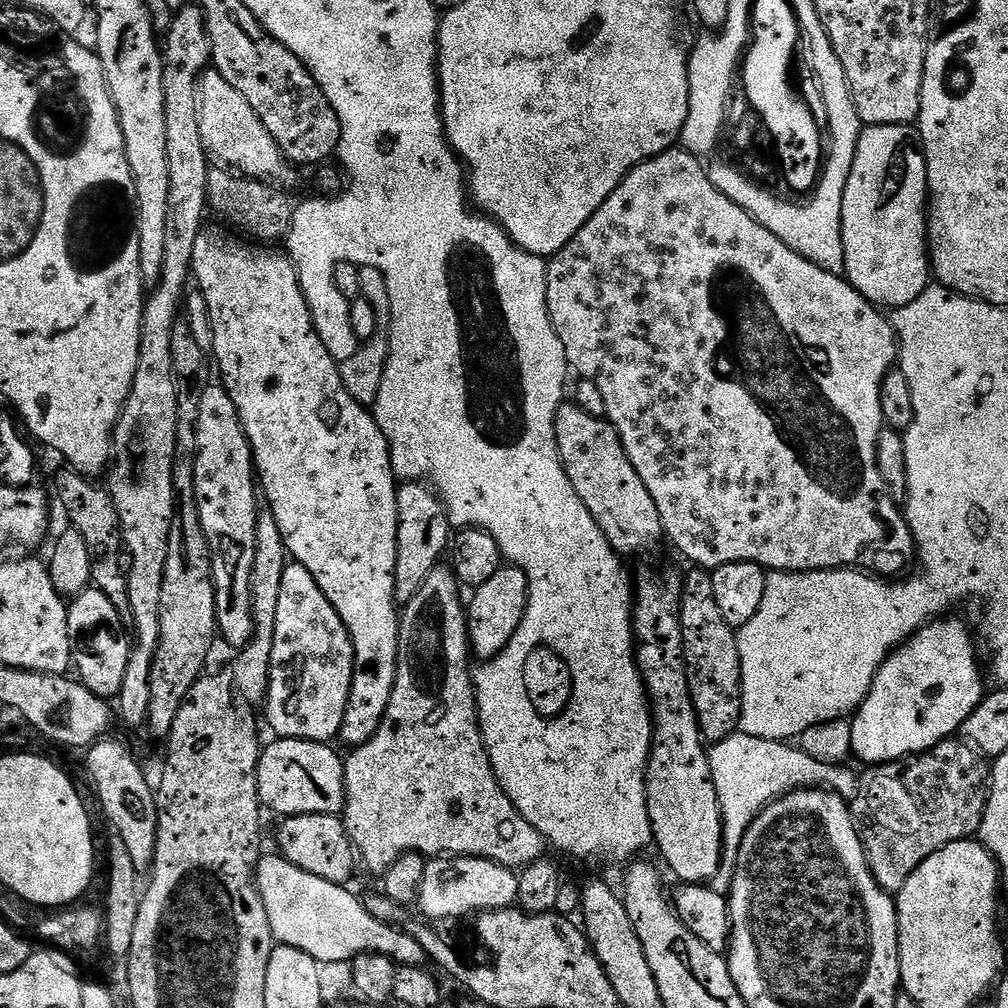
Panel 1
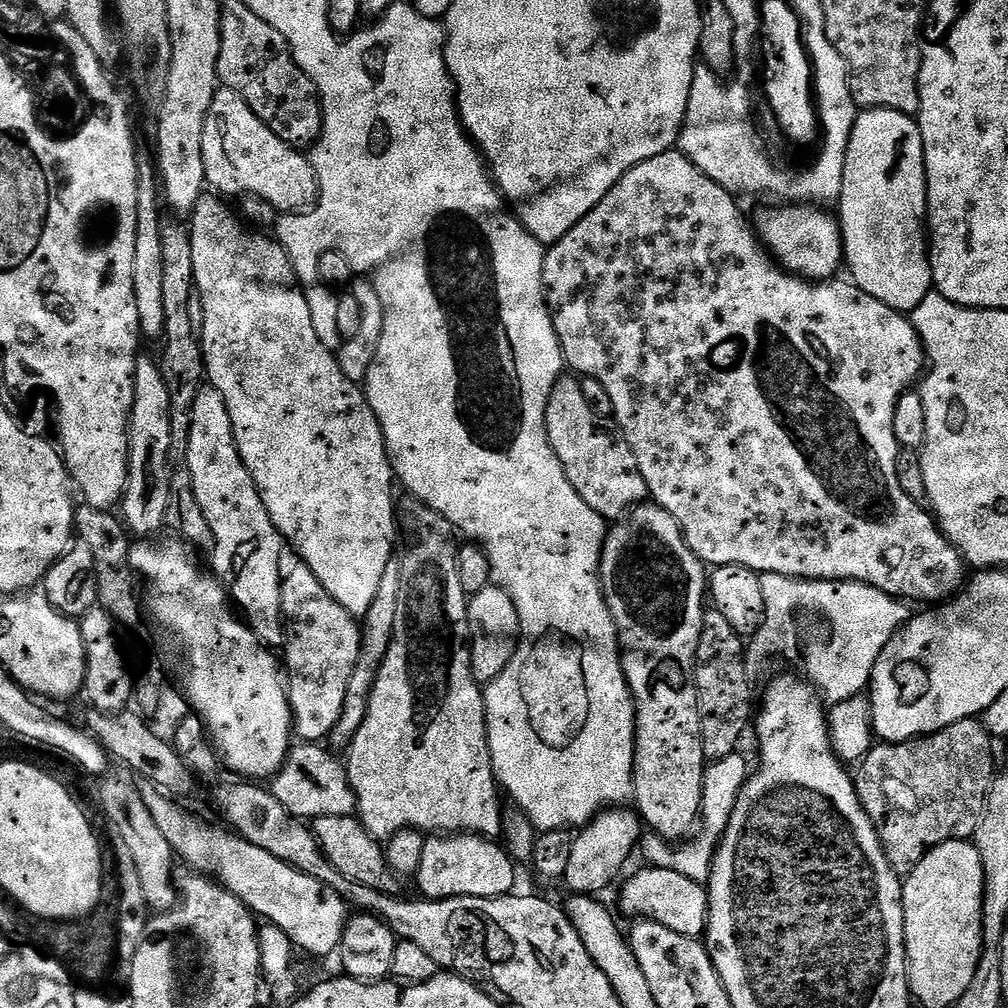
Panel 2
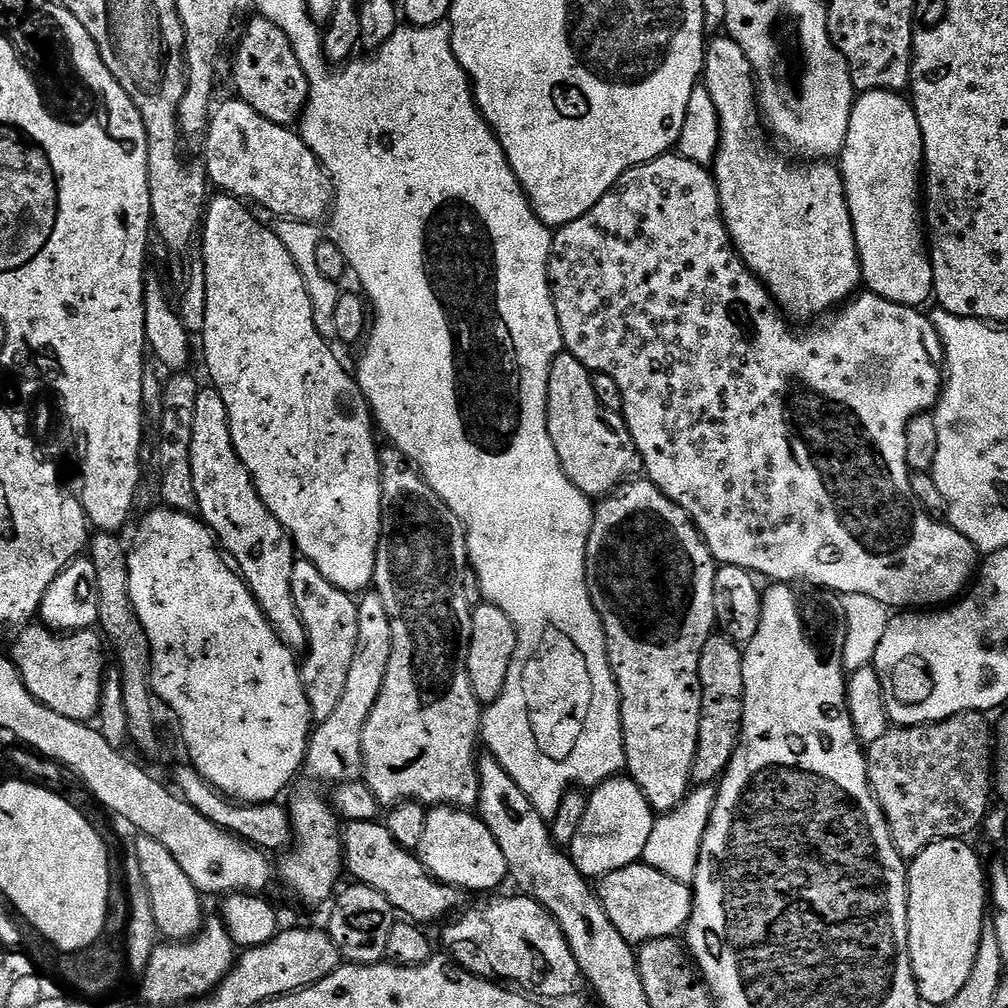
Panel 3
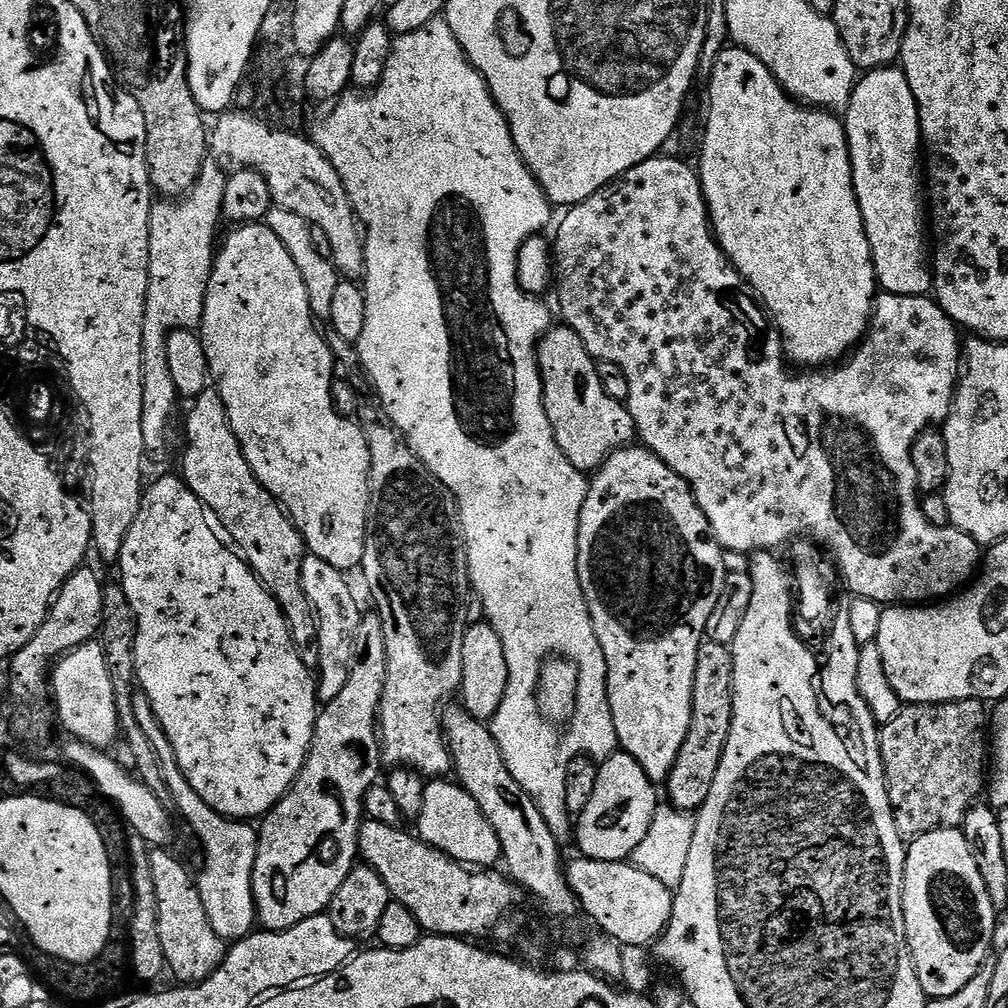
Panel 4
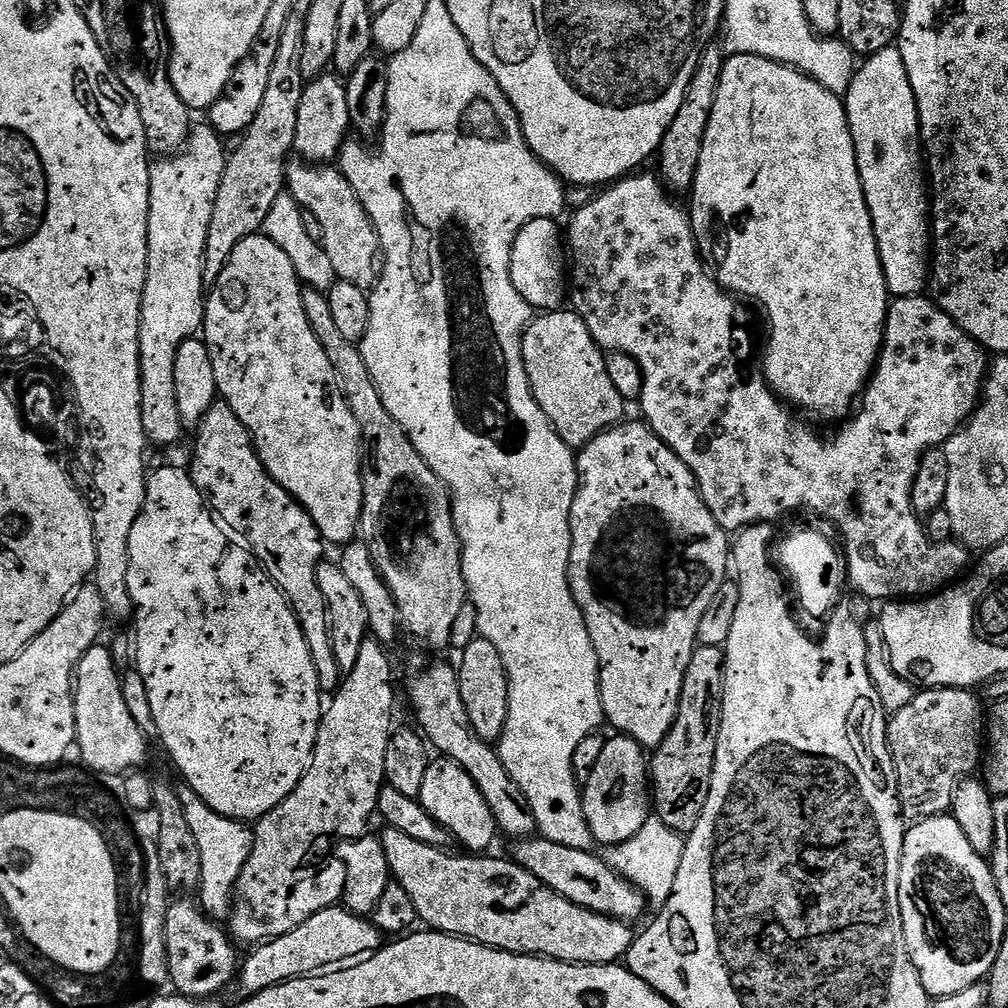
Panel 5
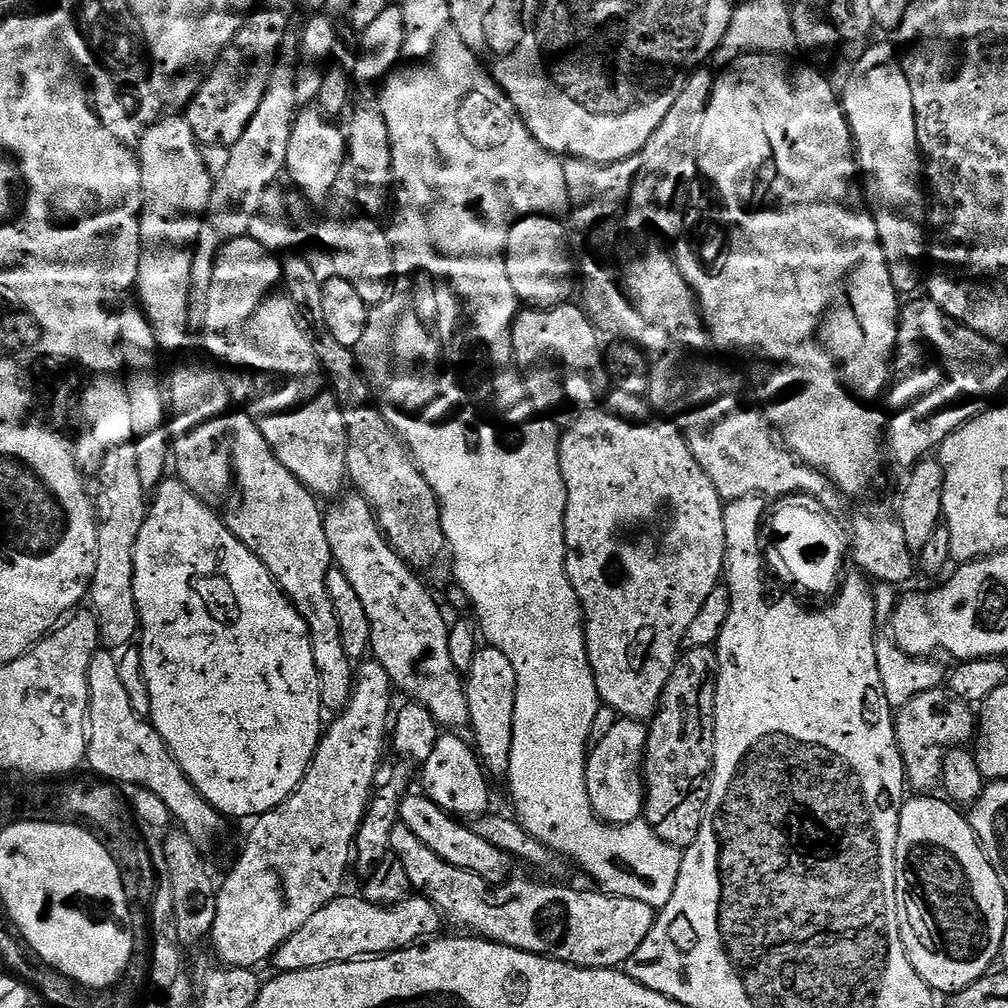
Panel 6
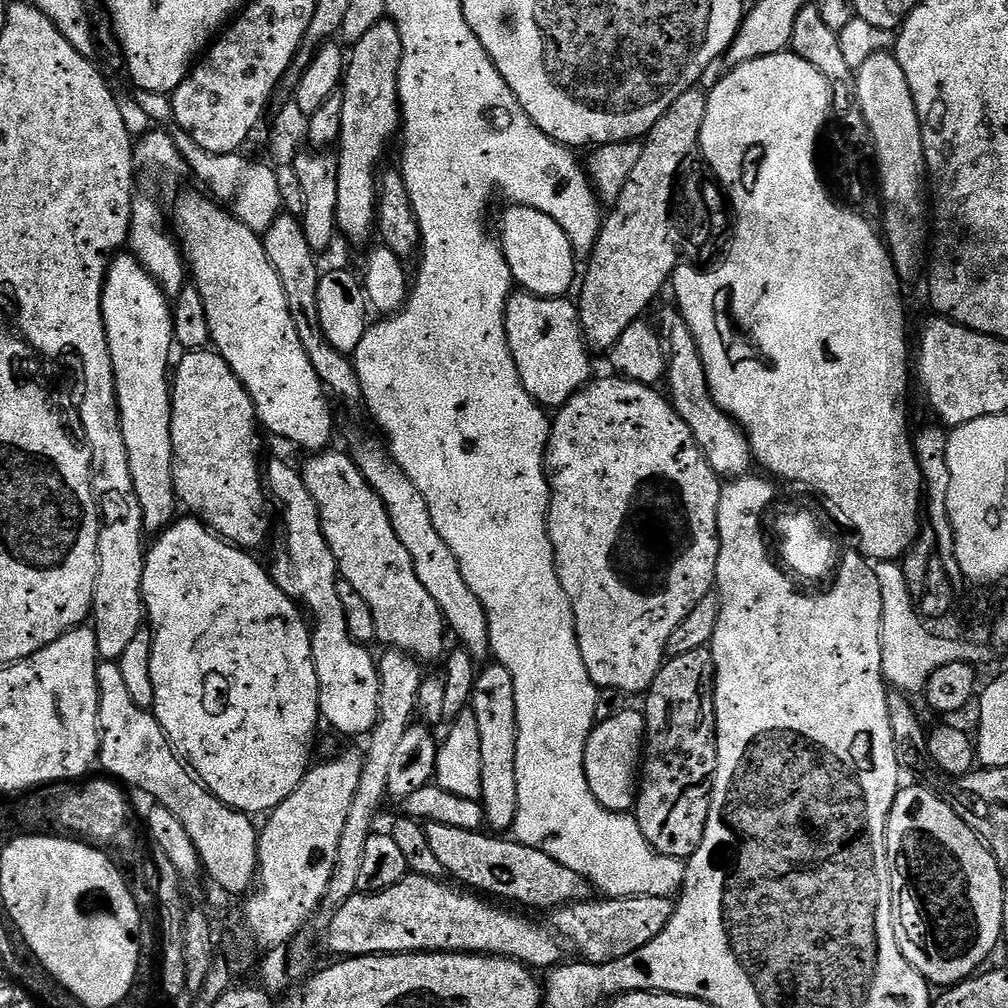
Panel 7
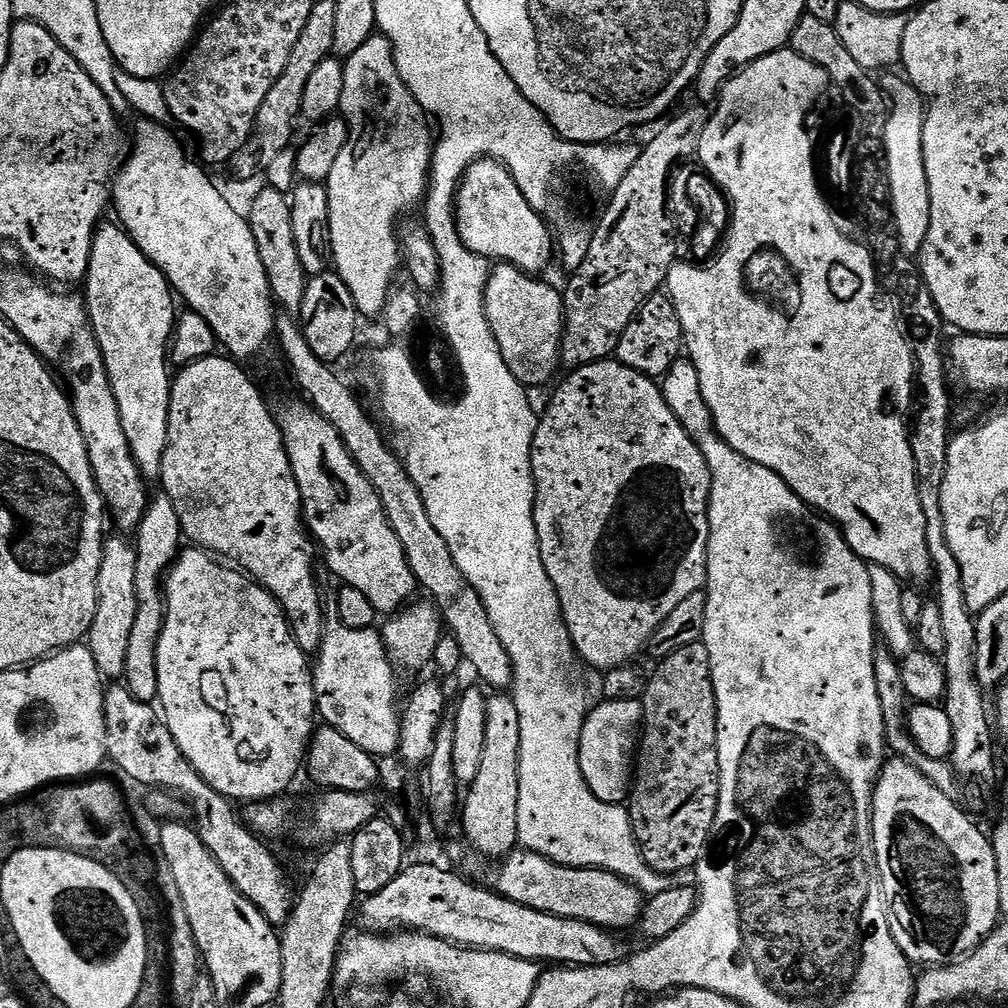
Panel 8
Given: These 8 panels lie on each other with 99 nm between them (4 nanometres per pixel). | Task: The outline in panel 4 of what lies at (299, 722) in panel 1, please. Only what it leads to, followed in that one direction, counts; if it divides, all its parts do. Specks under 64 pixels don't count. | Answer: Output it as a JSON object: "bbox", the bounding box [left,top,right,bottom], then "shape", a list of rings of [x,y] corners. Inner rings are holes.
{"bbox":[300,554,362,702],"shape":[[[308,554],[302,562],[302,578],[300,585],[312,607],[316,617],[316,658],[318,668],[318,696],[327,702],[338,698],[346,686],[346,678],[350,678],[354,659],[354,634],[358,634],[362,609],[348,585],[349,577],[339,572],[330,562],[322,562],[322,558]]]}

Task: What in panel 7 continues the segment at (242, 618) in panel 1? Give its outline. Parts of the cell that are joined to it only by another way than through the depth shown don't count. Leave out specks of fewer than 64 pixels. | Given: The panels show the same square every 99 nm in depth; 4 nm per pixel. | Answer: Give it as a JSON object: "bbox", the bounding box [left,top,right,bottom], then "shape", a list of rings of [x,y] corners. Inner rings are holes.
{"bbox":[266,460,378,737],"shape":[[[272,460],[269,464],[267,461],[266,488],[284,511],[284,541],[276,552],[276,561],[270,564],[270,571],[276,585],[297,605],[303,606],[310,617],[312,657],[318,674],[323,723],[344,736],[367,737],[378,718],[378,660],[348,632],[342,602],[336,598],[338,573],[332,567],[336,559],[322,534],[318,506],[310,498],[310,490],[306,490],[303,475],[284,460]]]}

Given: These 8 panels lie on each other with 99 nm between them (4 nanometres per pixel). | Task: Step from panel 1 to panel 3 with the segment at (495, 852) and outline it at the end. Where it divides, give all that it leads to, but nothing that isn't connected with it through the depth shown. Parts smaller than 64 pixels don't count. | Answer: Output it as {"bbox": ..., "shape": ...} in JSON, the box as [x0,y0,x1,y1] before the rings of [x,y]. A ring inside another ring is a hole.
{"bbox":[362,447,482,810],"shape":[[[389,447],[387,451],[380,466],[382,518],[372,584],[390,618],[392,649],[378,702],[374,702],[374,710],[370,710],[362,730],[362,780],[381,806],[417,800],[425,806],[472,810],[480,802],[476,744],[478,748],[482,736],[482,705],[474,698],[466,670],[472,608],[462,594],[459,578],[460,571],[469,567],[468,540],[462,522],[434,494],[419,471],[396,448]]]}

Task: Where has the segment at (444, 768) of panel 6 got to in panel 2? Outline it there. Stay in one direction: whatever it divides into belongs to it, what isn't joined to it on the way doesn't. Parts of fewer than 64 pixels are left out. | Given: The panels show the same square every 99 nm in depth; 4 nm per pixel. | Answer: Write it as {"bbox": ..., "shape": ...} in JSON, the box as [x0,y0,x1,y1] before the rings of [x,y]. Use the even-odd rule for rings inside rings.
{"bbox":[414,834,517,900],"shape":[[[471,834],[425,839],[422,866],[414,877],[414,883],[420,887],[419,895],[430,900],[449,900],[455,896],[486,898],[509,895],[515,889],[512,887],[516,884],[517,865],[507,851],[497,844],[491,839]]]}

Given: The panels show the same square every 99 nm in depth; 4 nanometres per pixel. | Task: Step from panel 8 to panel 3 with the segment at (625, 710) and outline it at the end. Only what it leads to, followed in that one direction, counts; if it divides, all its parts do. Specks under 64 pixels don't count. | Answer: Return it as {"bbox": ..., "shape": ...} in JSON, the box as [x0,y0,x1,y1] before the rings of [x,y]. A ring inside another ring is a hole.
{"bbox":[572,775,656,878],"shape":[[[627,775],[612,776],[602,781],[591,789],[586,814],[582,814],[582,826],[578,826],[578,834],[574,834],[572,839],[572,865],[585,878],[599,878],[641,863],[644,847],[656,821],[650,802],[646,802],[642,790]]]}

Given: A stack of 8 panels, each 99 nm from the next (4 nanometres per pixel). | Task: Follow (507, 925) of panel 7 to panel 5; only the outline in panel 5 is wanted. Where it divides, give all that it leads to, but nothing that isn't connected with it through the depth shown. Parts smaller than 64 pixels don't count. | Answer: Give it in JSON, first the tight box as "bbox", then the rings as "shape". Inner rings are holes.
{"bbox":[238,906,382,997],"shape":[[[343,906],[323,908],[318,914],[306,918],[302,926],[290,930],[290,934],[276,936],[273,940],[265,940],[263,944],[257,944],[251,949],[248,957],[243,957],[238,968],[238,985],[244,991],[245,997],[257,996],[262,990],[284,984],[288,980],[300,980],[304,976],[323,973],[325,970],[335,969],[345,962],[356,962],[369,954],[379,952],[382,947],[382,933],[371,919],[363,916],[355,916]]]}

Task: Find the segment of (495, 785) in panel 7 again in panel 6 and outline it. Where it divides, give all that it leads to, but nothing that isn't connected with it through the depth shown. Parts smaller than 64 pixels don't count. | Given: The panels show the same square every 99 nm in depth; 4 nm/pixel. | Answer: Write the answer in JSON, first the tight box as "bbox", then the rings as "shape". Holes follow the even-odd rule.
{"bbox":[464,647,518,778],"shape":[[[483,647],[475,649],[474,662],[470,662],[470,670],[466,673],[464,693],[468,703],[468,728],[481,764],[493,777],[504,778],[510,766],[510,746],[514,746],[514,702],[518,694],[518,678],[514,666],[510,666],[510,658],[506,658],[502,650]]]}

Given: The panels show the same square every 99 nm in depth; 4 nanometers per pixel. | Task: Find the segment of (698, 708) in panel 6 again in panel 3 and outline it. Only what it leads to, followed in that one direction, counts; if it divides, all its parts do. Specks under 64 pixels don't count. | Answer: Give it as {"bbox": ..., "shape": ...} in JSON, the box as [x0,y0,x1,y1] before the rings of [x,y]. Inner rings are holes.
{"bbox":[691,634,744,786],"shape":[[[713,634],[700,651],[700,725],[691,776],[691,783],[696,786],[710,786],[719,781],[740,742],[740,723],[744,721],[744,654],[741,645],[732,640],[735,639],[724,634]]]}

